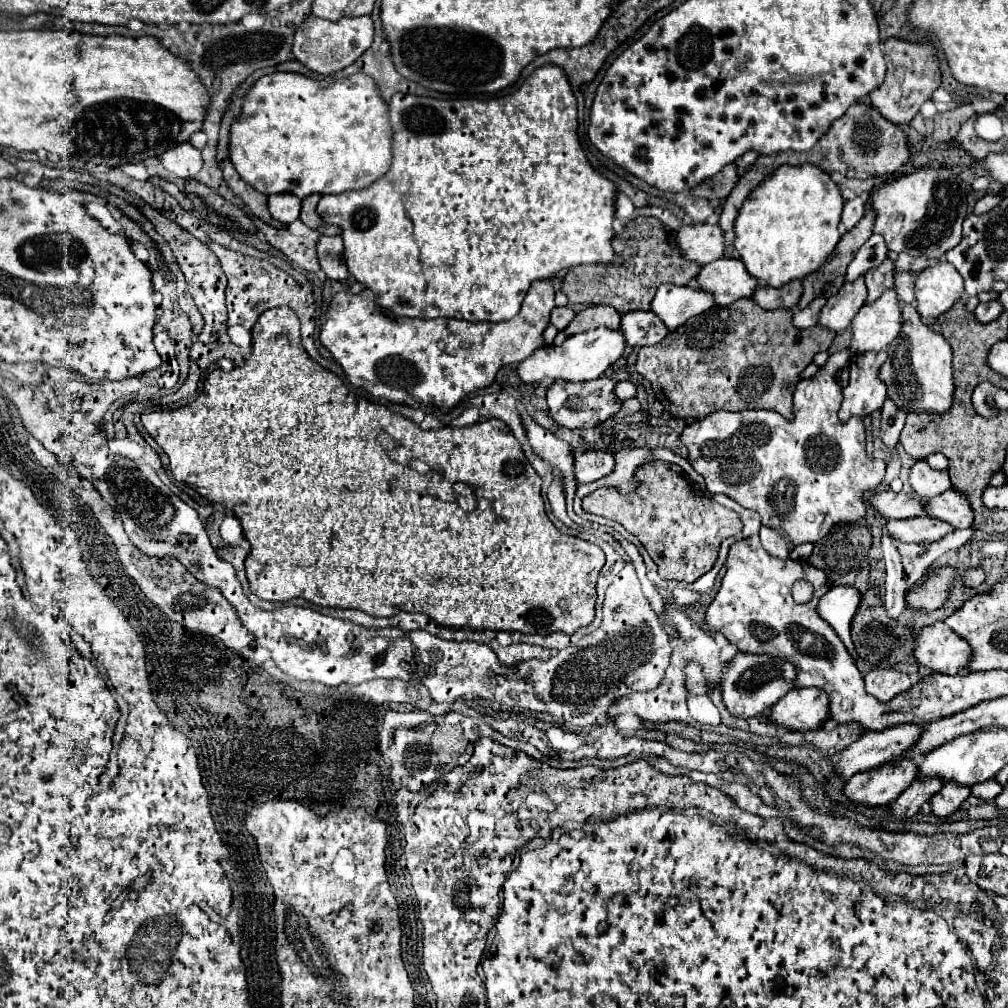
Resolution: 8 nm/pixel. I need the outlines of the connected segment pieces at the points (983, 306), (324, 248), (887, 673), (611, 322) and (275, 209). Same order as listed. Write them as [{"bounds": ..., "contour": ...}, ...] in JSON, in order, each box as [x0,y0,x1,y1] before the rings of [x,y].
[{"bounds":[975,301,1003,323],"contour":[[[987,301],[987,303],[979,303],[975,309],[975,317],[981,323],[989,323],[995,321],[999,317],[999,313],[1003,311],[1003,305],[999,301]]]},{"bounds":[317,237,349,281],"contour":[[[321,237],[317,243],[317,255],[321,269],[329,279],[345,281],[349,277],[345,259],[343,259],[343,239],[341,237]]]},{"bounds":[865,669,911,701],"contour":[[[871,669],[865,675],[865,691],[879,701],[891,701],[895,695],[907,691],[911,687],[911,681],[901,671],[891,669]]]},{"bounds":[565,305,621,335],"contour":[[[591,305],[575,315],[575,319],[569,323],[565,333],[575,335],[575,333],[589,331],[589,329],[597,329],[601,325],[607,329],[619,329],[621,315],[609,305]]]},{"bounds":[269,193,301,225],"contour":[[[291,193],[269,195],[269,211],[271,211],[271,215],[277,221],[289,225],[289,223],[293,223],[299,217],[301,201],[295,195],[291,195]]]}]

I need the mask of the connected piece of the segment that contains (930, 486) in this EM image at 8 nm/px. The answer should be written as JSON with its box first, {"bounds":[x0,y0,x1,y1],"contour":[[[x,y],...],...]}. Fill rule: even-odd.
{"bounds":[909,461,951,501],"contour":[[[917,461],[911,471],[909,471],[909,483],[915,491],[915,495],[923,501],[929,501],[935,495],[945,493],[947,489],[951,489],[951,479],[947,471],[937,471],[931,469],[927,461]]]}

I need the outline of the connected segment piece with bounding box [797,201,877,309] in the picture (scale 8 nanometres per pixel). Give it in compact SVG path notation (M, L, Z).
M865 201L863 219L855 225L855 229L845 231L835 251L827 257L827 261L817 271L813 271L811 275L803 279L803 297L797 309L807 307L819 295L829 297L839 291L839 287L845 283L845 273L847 273L849 263L853 261L855 251L873 235L875 219L877 219L877 213L871 209L871 203Z

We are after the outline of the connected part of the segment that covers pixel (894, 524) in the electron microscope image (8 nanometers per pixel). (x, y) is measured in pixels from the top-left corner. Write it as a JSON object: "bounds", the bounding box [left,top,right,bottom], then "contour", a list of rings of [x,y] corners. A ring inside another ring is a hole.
{"bounds":[887,517,955,543],"contour":[[[911,517],[911,519],[897,519],[887,521],[887,529],[899,541],[907,543],[935,543],[941,541],[947,533],[955,531],[949,523],[933,519],[933,517]]]}

